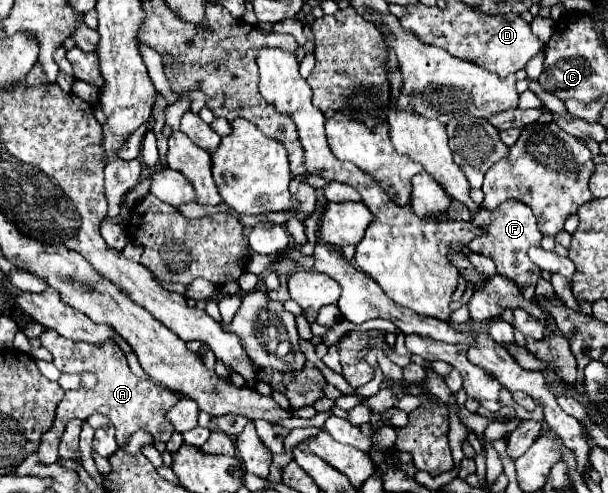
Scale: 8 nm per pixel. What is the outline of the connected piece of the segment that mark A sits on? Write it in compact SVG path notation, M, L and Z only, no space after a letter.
M45 331L39 337L41 345L53 355L53 365L63 373L82 374L83 371L91 371L97 375L96 390L85 390L79 388L77 390L68 390L57 406L57 415L55 415L55 423L51 427L51 431L47 431L41 439L39 445L39 461L43 465L51 465L57 461L57 445L59 439L63 435L65 429L65 421L67 419L87 419L93 413L101 413L105 417L111 419L111 423L117 429L117 443L123 445L127 437L131 437L137 429L145 429L153 435L153 439L167 443L169 437L173 435L173 427L171 423L167 423L167 409L171 409L177 401L179 395L175 391L167 391L167 387L159 387L151 381L139 381L129 365L125 355L121 353L119 345L113 341L105 341L103 345L89 345L89 343L75 343L57 335L57 331Z

